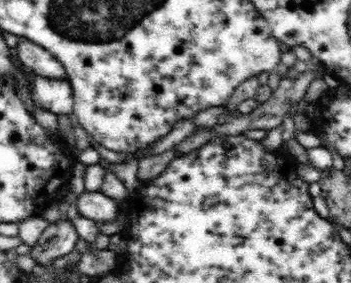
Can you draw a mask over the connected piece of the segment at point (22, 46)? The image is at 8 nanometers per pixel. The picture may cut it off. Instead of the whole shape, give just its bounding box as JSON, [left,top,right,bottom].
[17,38,68,79]

